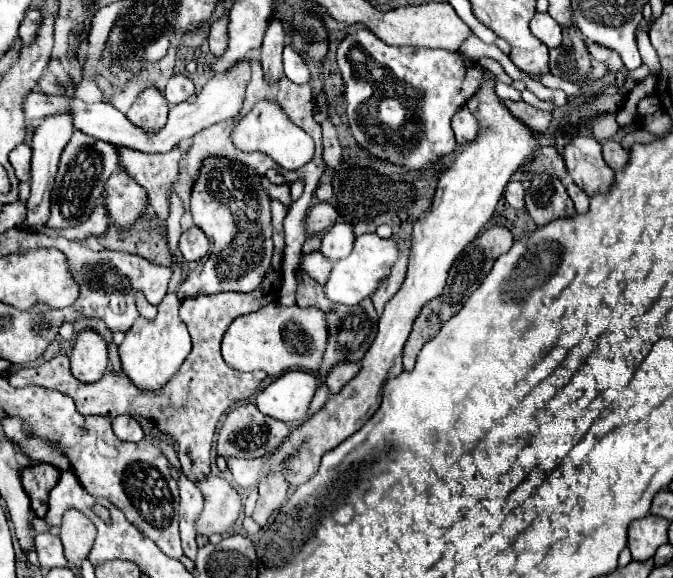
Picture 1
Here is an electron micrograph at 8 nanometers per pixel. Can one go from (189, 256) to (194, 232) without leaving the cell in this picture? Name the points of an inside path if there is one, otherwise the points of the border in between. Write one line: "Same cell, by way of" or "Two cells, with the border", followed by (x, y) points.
Same cell, by way of (191, 256), (200, 241)

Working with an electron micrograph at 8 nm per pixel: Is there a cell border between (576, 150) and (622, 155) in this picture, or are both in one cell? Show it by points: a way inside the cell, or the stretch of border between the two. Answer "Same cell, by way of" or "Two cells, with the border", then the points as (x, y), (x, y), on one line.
Two cells, with the border (601, 143), (604, 160), (606, 161), (606, 164), (608, 164), (608, 166), (610, 166), (610, 168), (614, 170), (615, 173)

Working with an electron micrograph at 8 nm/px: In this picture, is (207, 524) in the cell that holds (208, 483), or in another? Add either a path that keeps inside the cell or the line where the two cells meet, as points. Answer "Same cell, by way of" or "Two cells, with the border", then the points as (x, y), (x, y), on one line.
Same cell, by way of (215, 504)

